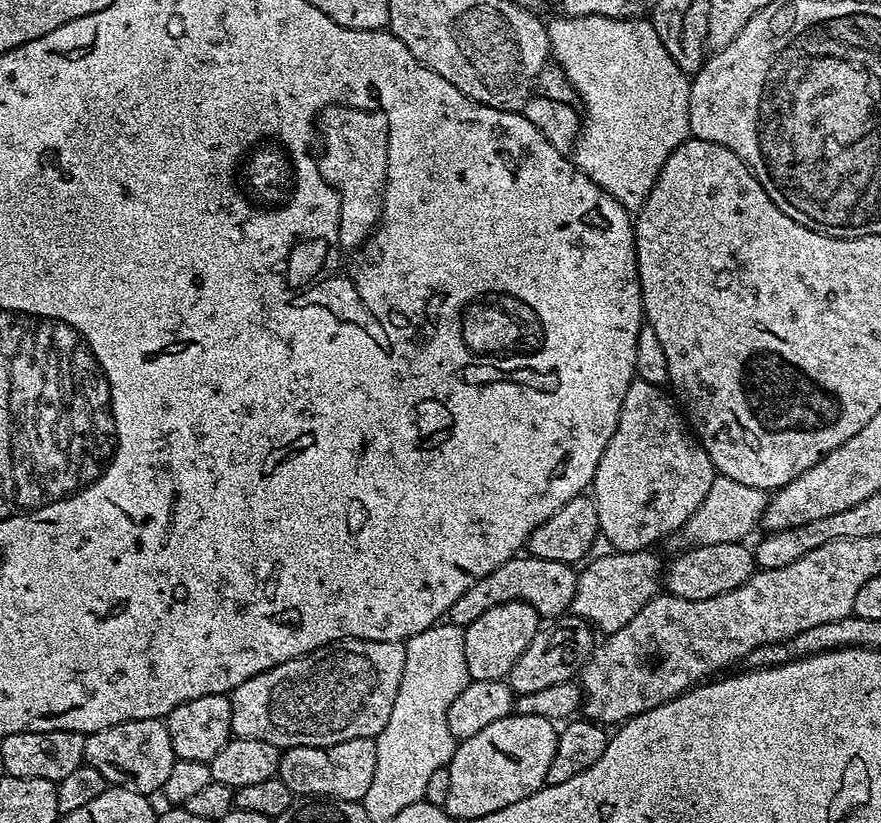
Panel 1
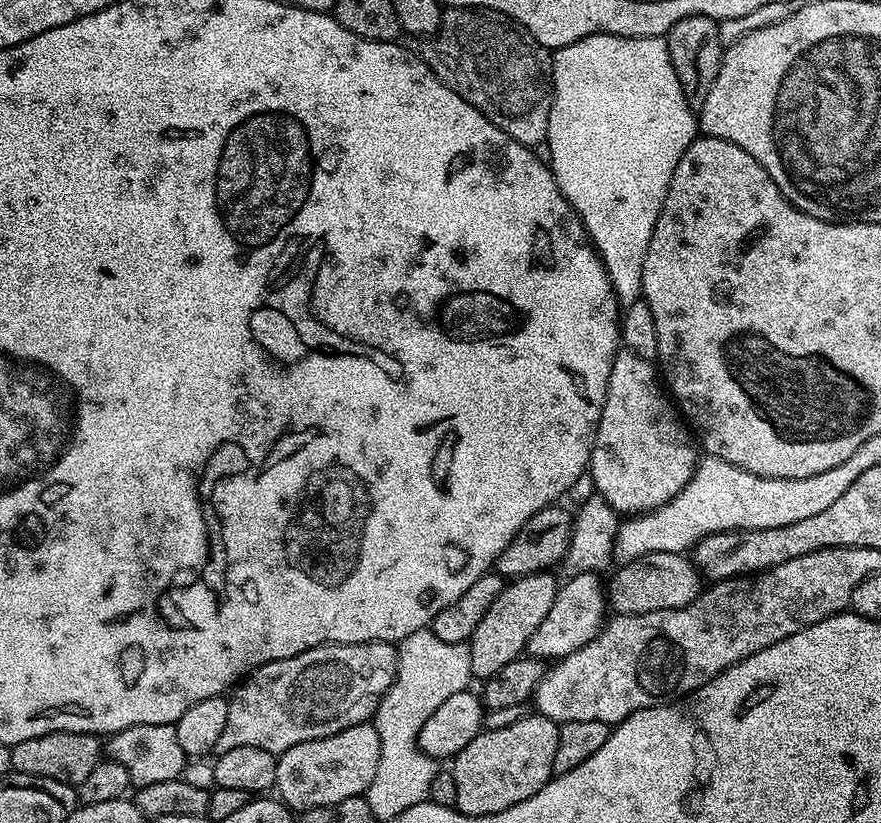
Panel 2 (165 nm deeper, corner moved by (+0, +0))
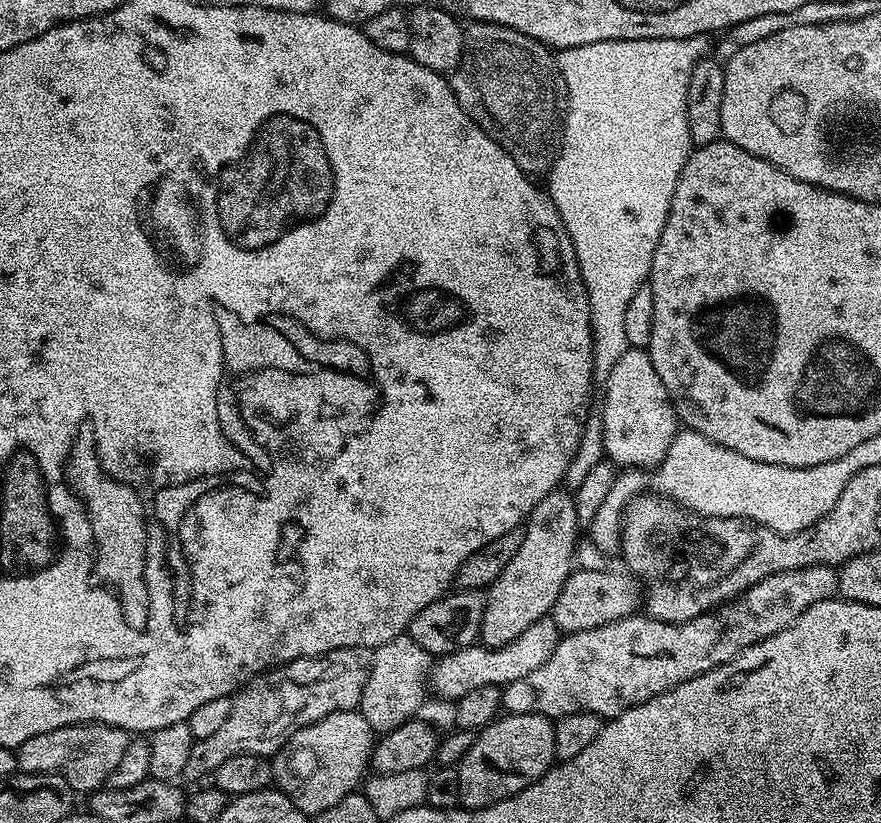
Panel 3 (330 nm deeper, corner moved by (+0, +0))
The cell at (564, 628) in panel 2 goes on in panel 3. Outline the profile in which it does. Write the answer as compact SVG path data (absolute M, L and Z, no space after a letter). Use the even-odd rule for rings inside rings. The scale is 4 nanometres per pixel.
M545 618L534 622L534 626L522 630L522 634L518 634L518 638L514 638L514 642L510 642L505 648L486 648L477 642L448 656L441 656L432 666L431 691L437 697L458 701L466 694L470 694L470 690L478 690L478 686L491 684L503 686L510 682L518 682L518 678L526 678L526 674L538 670L538 666L542 666L546 658L554 654L561 635L556 623L551 618Z

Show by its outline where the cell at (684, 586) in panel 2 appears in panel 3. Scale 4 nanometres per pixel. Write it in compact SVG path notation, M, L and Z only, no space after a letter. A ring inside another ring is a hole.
M577 567L566 578L562 590L552 607L550 618L561 633L594 630L615 620L635 616L642 608L642 585L635 576L627 571L611 572L607 567L602 570L586 570Z

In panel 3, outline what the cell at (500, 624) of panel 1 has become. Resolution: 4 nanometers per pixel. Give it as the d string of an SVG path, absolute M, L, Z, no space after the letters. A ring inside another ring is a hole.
M557 490L546 494L546 498L534 506L523 525L524 537L522 546L518 546L518 554L506 562L506 570L502 570L486 589L479 643L486 648L505 648L522 634L522 630L534 626L534 622L551 613L566 578L574 571L578 543L576 531L581 528L571 491Z

